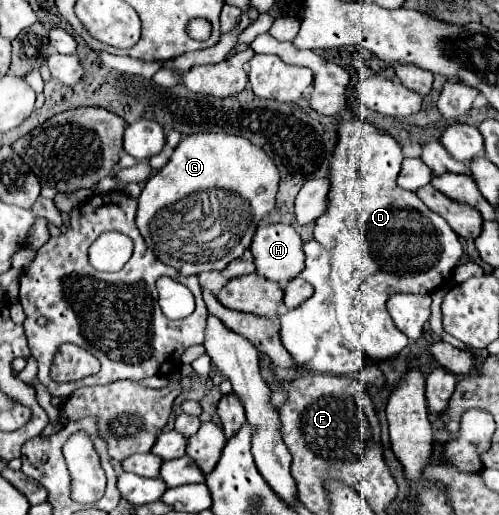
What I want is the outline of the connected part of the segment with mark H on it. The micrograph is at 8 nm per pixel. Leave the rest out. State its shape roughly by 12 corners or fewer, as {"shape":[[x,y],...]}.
{"shape":[[260,225],[256,273],[288,283],[304,269],[292,225]]}

